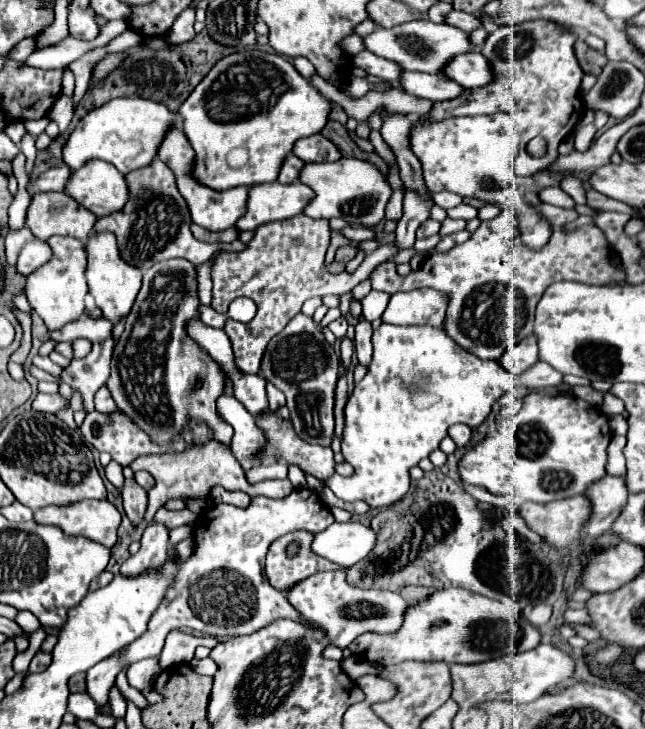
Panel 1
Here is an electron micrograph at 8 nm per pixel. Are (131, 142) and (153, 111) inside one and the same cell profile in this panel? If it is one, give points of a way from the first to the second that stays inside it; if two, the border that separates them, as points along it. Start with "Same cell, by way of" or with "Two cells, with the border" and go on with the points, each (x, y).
Same cell, by way of (133, 127)

